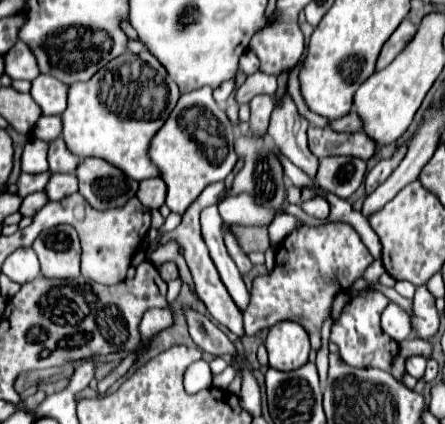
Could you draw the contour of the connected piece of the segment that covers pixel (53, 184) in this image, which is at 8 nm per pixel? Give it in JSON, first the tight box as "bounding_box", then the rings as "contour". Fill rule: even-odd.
{"bounding_box":[46,174,78,200],"contour":[[[52,174],[46,186],[46,194],[50,200],[62,200],[74,192],[78,192],[76,174]]]}

